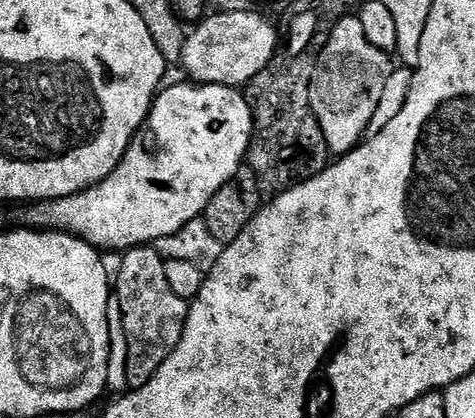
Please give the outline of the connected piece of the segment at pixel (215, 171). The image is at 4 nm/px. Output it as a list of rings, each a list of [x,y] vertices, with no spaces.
[[[197,84],[166,86],[155,97],[146,122],[126,149],[122,162],[103,182],[68,198],[27,205],[23,209],[26,211],[22,214],[21,225],[73,234],[102,252],[125,252],[139,246],[150,246],[180,232],[190,221],[205,215],[212,196],[216,196],[216,192],[220,192],[220,188],[228,184],[228,180],[232,180],[234,173],[247,161],[253,136],[254,112],[241,89]]]

